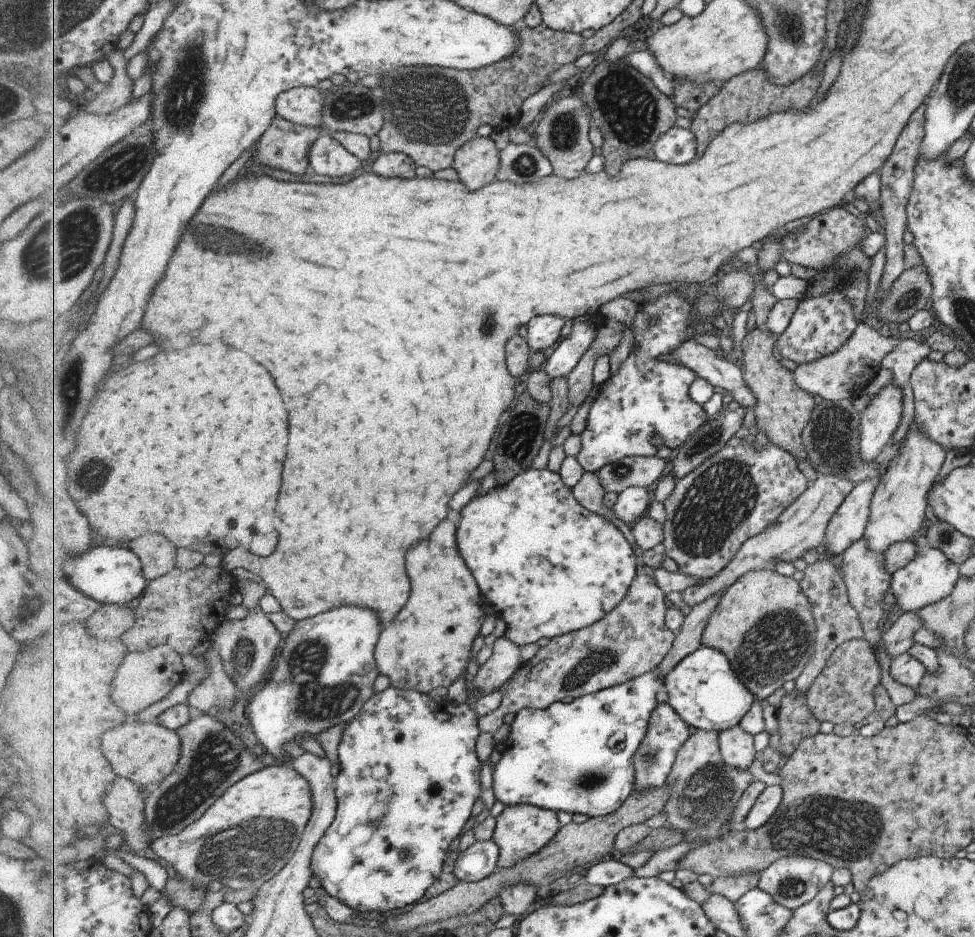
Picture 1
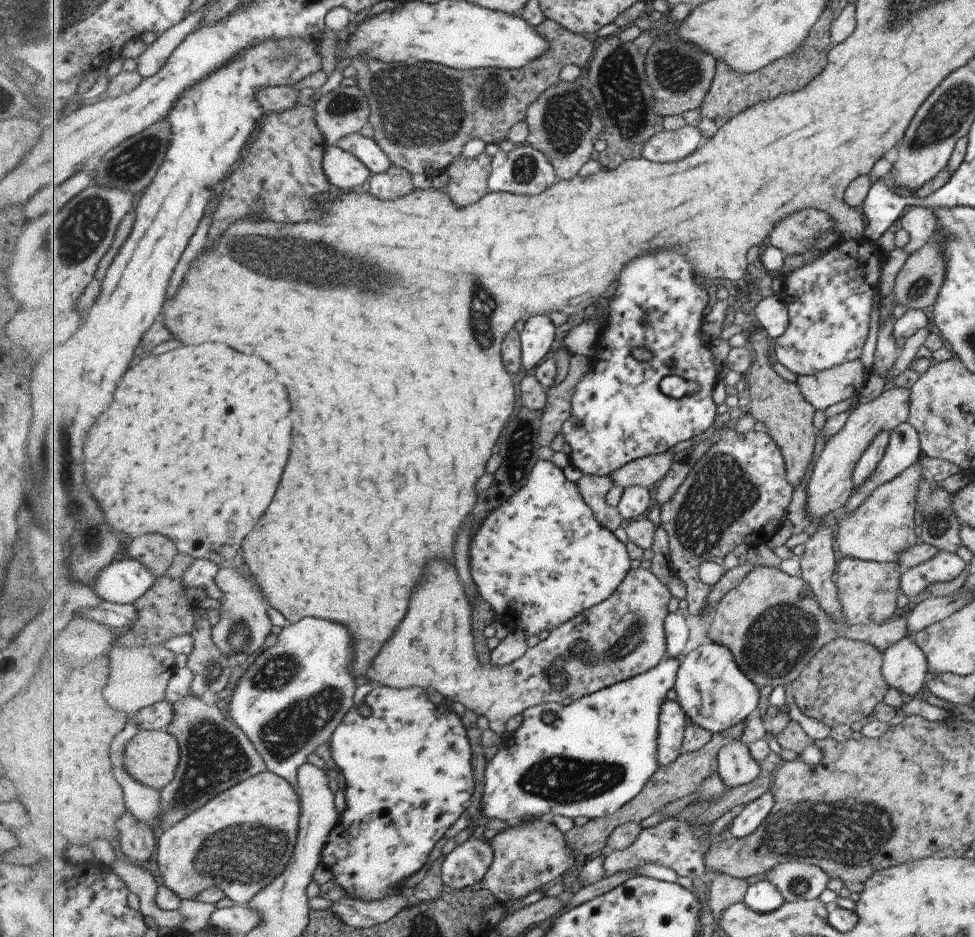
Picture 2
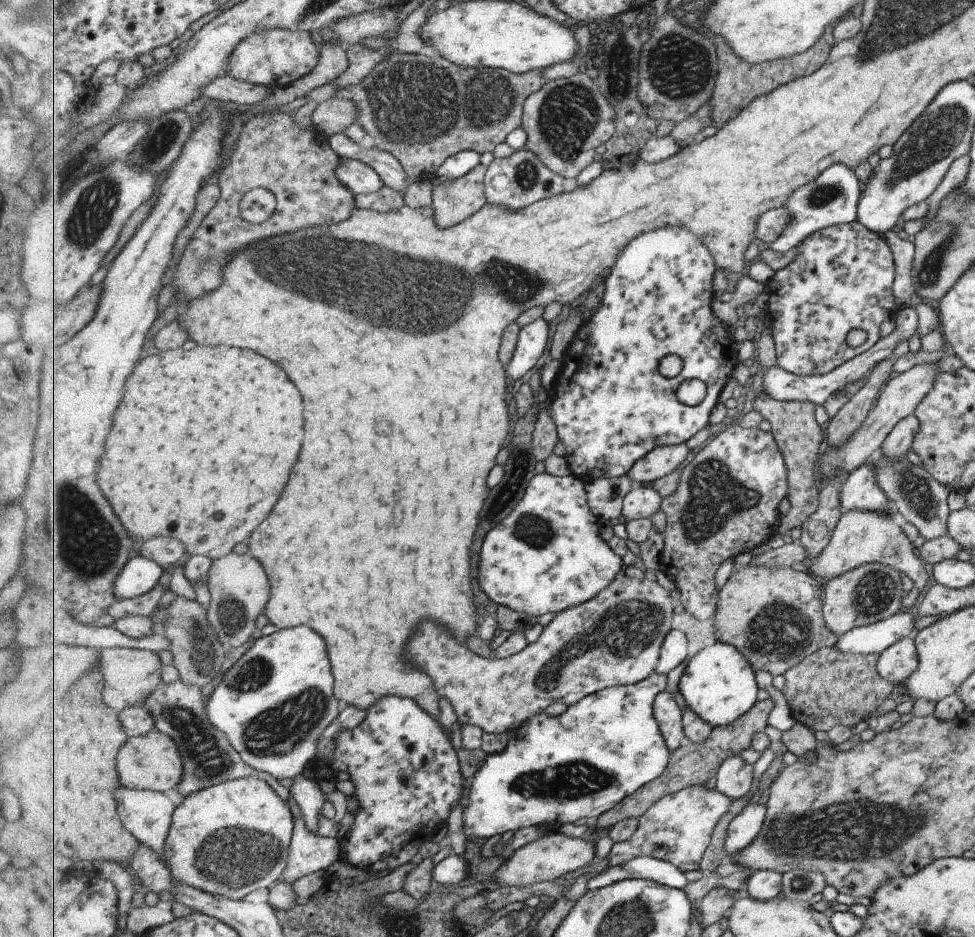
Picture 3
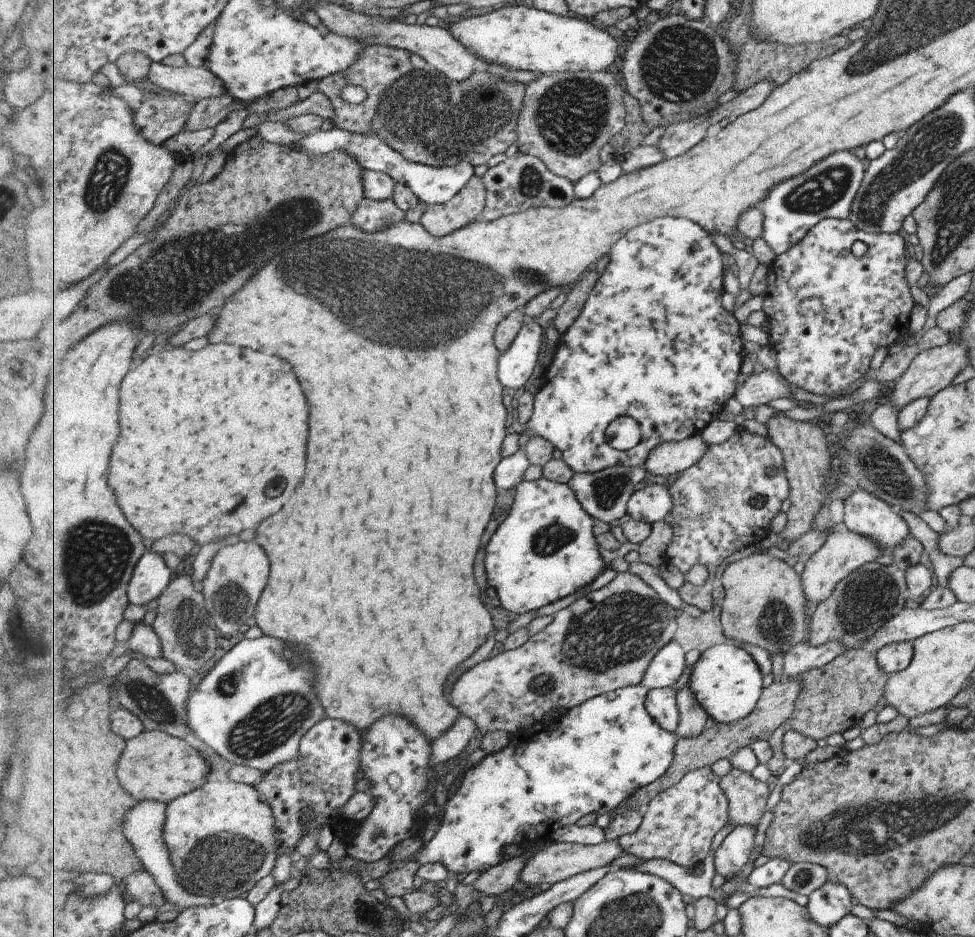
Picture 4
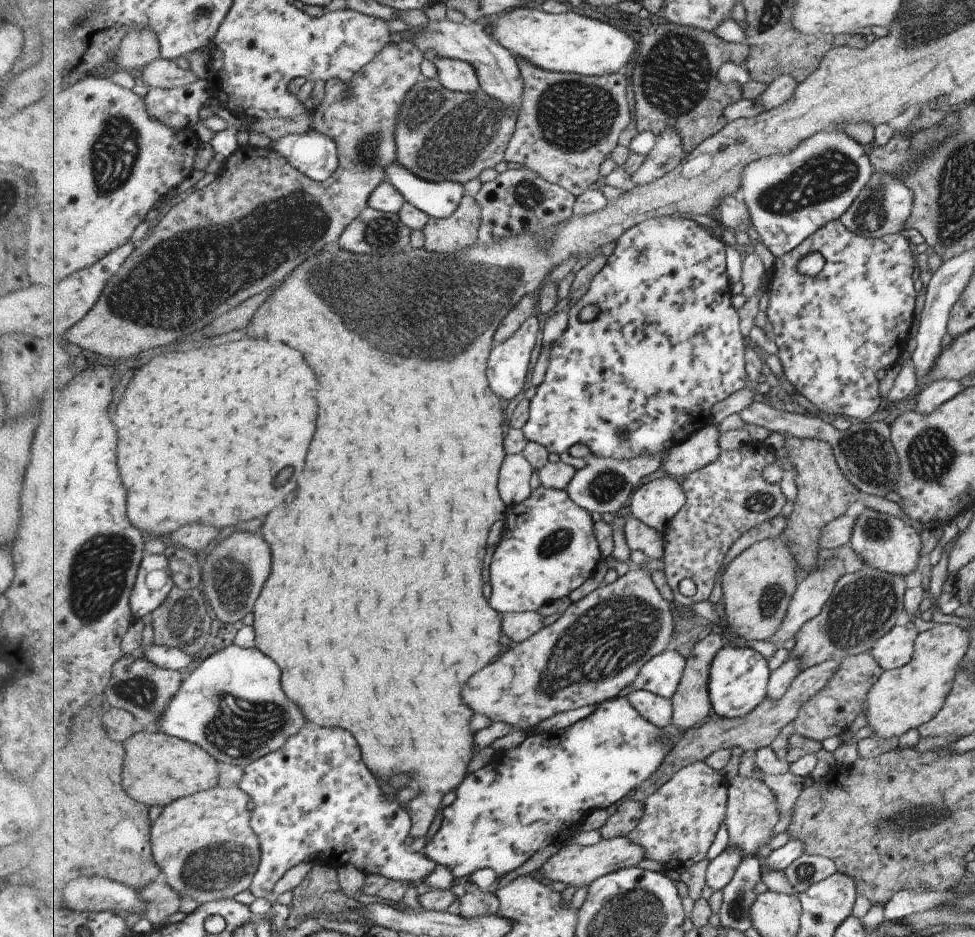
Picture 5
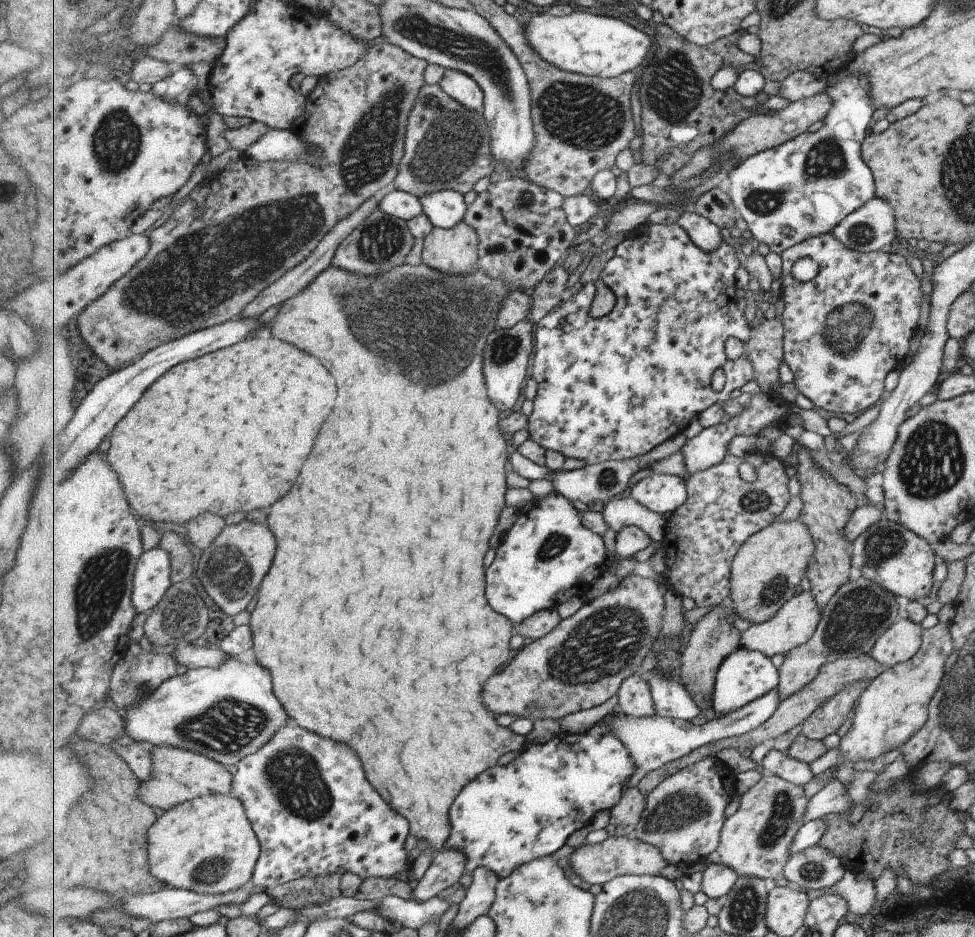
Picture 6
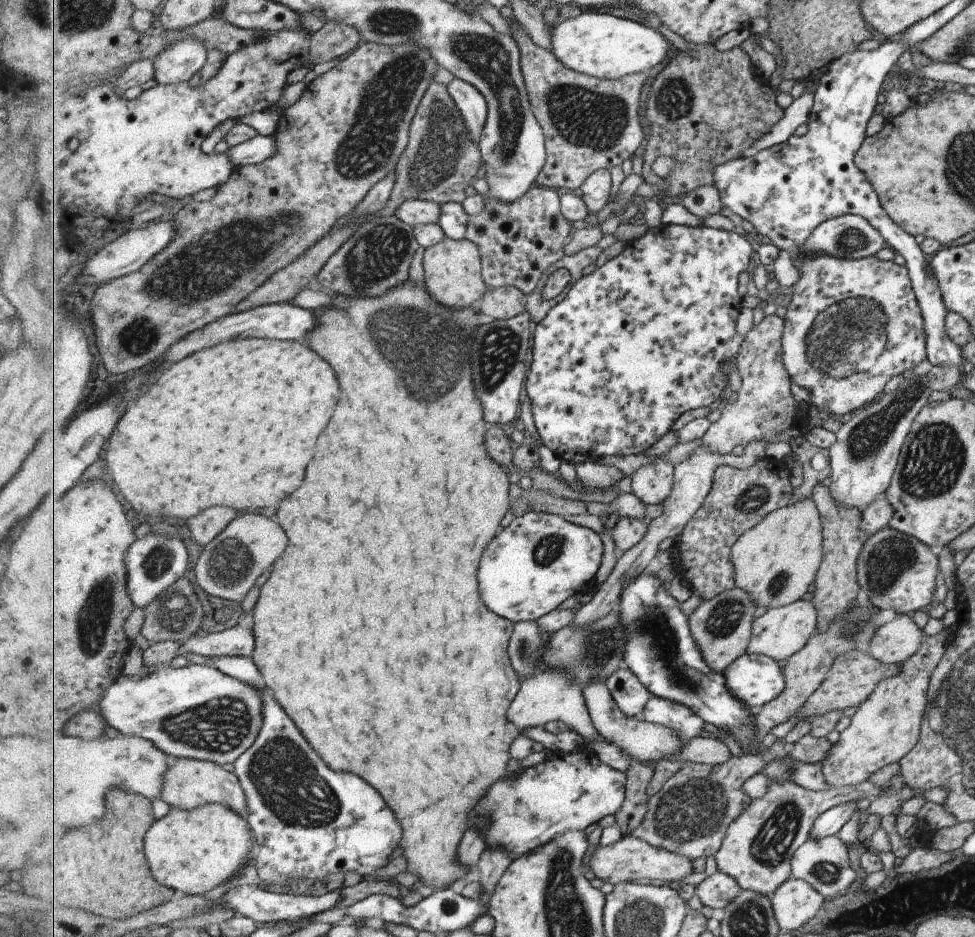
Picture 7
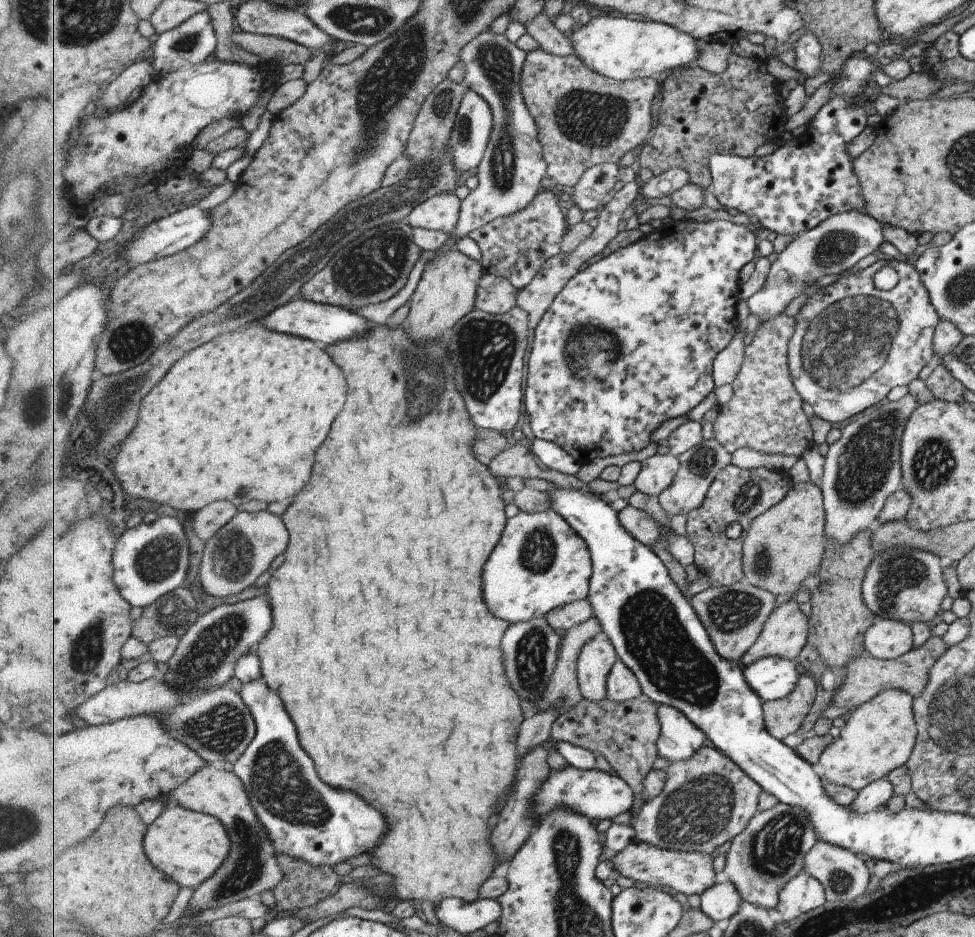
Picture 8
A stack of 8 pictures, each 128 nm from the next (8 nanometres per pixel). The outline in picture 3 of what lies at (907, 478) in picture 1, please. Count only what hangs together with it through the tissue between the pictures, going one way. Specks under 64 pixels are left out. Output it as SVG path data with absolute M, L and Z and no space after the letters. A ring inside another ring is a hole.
M849 509L842 512L828 545L819 553L819 556L812 560L809 574L823 584L830 578L835 578L867 563L879 563L888 567L895 567L901 574L909 578L919 591L929 582L927 565L920 560L911 545L911 541L901 531L900 519L893 509L885 512Z

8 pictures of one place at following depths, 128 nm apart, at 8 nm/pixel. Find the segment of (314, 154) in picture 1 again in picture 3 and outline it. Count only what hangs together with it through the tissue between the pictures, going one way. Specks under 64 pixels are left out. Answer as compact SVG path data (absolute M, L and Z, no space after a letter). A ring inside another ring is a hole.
M340 157L335 174L356 196L377 193L385 185L379 173L370 164L359 159Z

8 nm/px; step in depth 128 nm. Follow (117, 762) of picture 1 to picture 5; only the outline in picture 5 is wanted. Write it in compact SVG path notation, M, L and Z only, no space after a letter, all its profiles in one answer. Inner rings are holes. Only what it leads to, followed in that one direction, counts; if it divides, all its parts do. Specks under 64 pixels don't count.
M143 730L139 733L131 734L131 737L122 739L126 748L125 772L123 772L123 787L135 801L151 806L160 806L165 809L169 804L177 800L201 792L207 792L217 788L217 784L223 779L223 774L217 768L217 760L193 742L182 740L178 737L170 736L159 730Z

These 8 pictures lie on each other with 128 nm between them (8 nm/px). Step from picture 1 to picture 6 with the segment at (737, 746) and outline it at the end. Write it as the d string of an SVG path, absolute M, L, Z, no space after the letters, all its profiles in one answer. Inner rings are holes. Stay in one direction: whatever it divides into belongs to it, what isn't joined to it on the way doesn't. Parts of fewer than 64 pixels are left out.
M774 775L764 776L750 791L742 794L738 809L723 827L719 848L707 860L733 867L740 876L773 878L781 882L784 868L792 858L791 844L805 826L809 804L811 798L807 798L803 786Z

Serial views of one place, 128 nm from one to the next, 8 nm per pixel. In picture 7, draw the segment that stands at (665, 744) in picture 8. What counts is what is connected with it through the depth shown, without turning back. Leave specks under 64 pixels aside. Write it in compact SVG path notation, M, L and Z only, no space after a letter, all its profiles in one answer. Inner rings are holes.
M652 696L642 714L641 718L651 724L661 724L661 726L673 728L685 744L689 744L700 736L706 723L689 706L659 698L659 696Z

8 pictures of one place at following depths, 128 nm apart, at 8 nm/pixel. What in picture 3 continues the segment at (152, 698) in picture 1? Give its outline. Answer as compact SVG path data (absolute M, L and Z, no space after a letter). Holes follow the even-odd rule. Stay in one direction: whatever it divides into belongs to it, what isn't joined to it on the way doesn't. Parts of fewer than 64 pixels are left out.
M107 647L102 649L98 667L106 676L106 687L103 691L104 700L112 709L124 711L135 705L143 705L146 700L163 683L163 660L155 651L147 649L130 649L125 647Z

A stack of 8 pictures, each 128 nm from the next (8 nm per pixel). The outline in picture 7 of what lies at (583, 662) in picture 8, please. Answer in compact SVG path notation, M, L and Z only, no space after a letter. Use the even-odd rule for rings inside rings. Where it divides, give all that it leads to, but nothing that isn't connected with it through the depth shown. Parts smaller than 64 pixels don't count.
M593 680L582 691L597 731L606 741L615 742L617 747L625 750L633 758L637 758L639 762L645 762L645 764L659 763L661 760L673 756L673 754L681 753L681 750L688 746L673 728L661 726L661 724L651 724L641 717L629 717L623 713L622 709L618 708L614 697L611 696L605 681Z

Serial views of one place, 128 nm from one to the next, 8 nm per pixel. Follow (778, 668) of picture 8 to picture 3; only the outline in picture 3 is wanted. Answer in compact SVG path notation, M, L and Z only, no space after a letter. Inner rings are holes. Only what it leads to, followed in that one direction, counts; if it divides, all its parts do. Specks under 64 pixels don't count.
M717 642L693 655L688 660L678 686L687 706L713 728L732 725L759 702L759 686L754 669L745 660L744 654L729 643Z

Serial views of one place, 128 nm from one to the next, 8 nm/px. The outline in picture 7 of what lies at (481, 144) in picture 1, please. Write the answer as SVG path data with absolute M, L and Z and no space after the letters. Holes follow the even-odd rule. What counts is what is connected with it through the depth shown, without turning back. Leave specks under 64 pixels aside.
M443 238L437 246L424 251L424 285L429 294L443 306L451 308L469 308L486 294L486 285L482 274L482 256L479 246L471 240L453 240Z

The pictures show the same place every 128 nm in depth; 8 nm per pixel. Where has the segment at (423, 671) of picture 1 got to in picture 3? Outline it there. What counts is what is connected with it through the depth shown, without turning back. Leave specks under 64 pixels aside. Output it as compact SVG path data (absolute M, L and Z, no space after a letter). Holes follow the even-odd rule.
M624 567L618 578L614 580L603 592L597 595L594 599L591 599L585 604L567 609L562 613L557 614L554 619L542 630L539 638L534 642L527 645L525 650L522 650L519 654L509 657L508 659L497 659L491 655L489 658L483 658L475 652L471 652L467 646L463 646L461 642L457 642L455 636L451 636L451 630L435 620L423 620L417 628L417 632L411 636L409 644L407 644L407 658L409 662L415 666L415 668L423 668L427 675L429 675L435 683L436 688L440 696L444 696L452 704L457 720L461 724L471 724L480 727L484 733L504 733L505 731L511 731L515 728L519 728L527 719L542 713L543 710L547 710L553 702L562 702L568 707L577 704L580 700L583 700L586 696L593 693L602 691L609 687L634 685L656 672L656 668L660 659L661 649L666 639L666 636L673 629L673 600L671 600L671 594L667 588L665 588L657 579L650 577L648 572L643 569L635 567Z

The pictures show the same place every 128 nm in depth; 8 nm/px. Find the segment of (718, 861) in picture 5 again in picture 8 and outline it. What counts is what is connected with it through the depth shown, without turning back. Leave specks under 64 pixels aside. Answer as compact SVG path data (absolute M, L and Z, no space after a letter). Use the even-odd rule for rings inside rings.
M731 883L715 884L700 895L700 909L713 921L730 921L742 906L743 898Z

